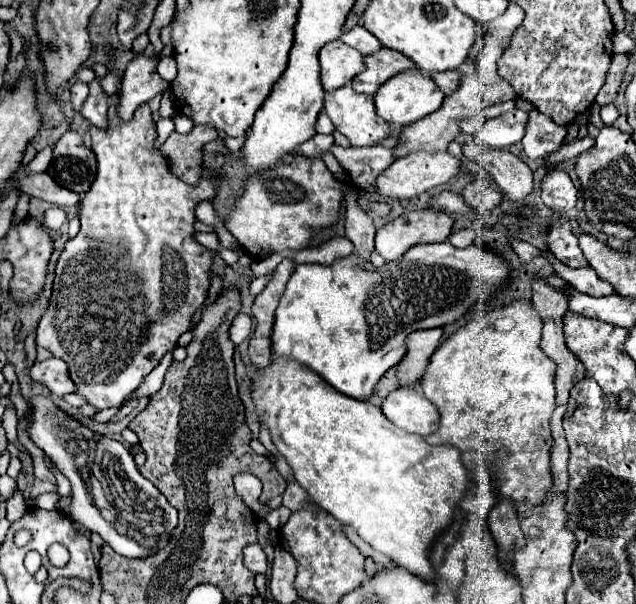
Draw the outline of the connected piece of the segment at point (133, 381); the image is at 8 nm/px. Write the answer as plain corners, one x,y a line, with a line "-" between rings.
117,103
109,105
109,129
97,129
91,125
89,133
93,139
93,153
97,155
97,177
91,185
91,189
83,195
81,201
81,211
79,211
79,219
81,219
81,231
67,241
59,261
57,261
57,269
55,269
55,285
53,285
53,297
51,297
51,305
45,311
43,319
39,321
37,327
37,345
45,347
47,351
53,353
53,357
63,359
69,367
71,379
77,385
77,393
87,397
87,401
99,409
109,409
109,407
121,407
123,401
129,399
129,395
141,385
143,377
147,373
151,373
159,361
163,359
163,355
171,349
177,347
179,337
191,329
191,317
193,313
205,303
207,299
207,289
209,289
209,267
211,267
211,257
213,253
209,249
205,249
203,245
199,245
195,241
195,207
199,201
213,201
215,193
217,193
217,183
213,179
213,175
209,173
209,169
201,169
201,179
197,185
189,185
185,181
181,181
179,177
175,177
175,173
169,167
167,157
155,147
155,139
157,139
157,131
155,131
155,123
151,117
151,109
149,105
139,105
137,111
133,113
133,121
121,121
121,117
117,117

